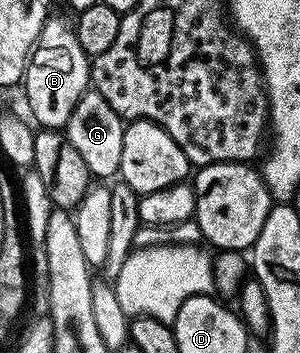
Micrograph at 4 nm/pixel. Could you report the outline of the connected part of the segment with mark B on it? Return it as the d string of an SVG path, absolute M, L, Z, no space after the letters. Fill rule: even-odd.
M46 17L39 44L33 47L29 62L25 66L25 98L29 101L29 110L33 113L32 121L46 130L61 130L71 120L75 104L79 104L85 91L90 89L89 55L79 48L76 29L65 18Z

